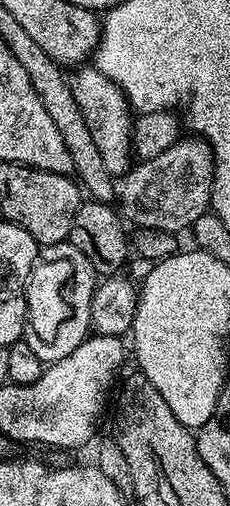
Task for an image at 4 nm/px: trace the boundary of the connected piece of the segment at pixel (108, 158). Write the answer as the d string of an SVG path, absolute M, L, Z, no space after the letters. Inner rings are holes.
M84 64L70 78L74 100L85 118L86 127L90 130L94 143L98 146L99 155L106 166L107 172L113 176L123 176L128 173L134 162L132 147L132 131L134 111L128 104L128 97L95 65ZM77 73L77 74L76 74ZM73 74L76 74L73 76Z

